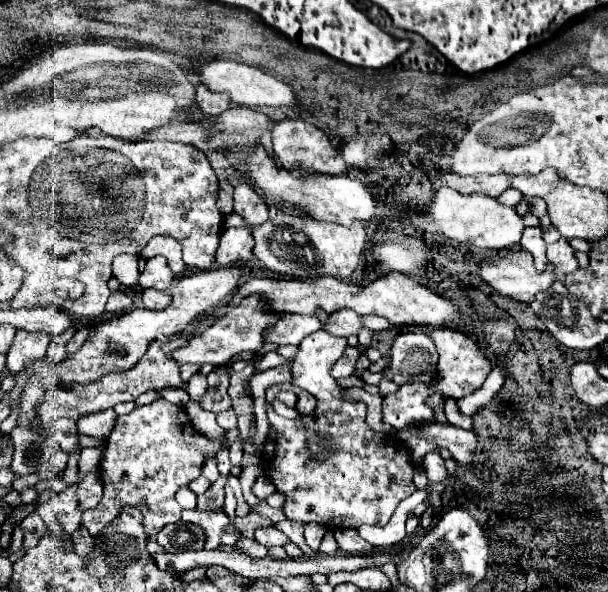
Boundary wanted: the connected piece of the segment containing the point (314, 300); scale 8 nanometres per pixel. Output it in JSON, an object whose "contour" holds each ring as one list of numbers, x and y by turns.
{"contour":[[389,272,373,284,367,286,355,286,345,280,335,280,331,276,321,278,305,278,305,280,285,280,285,278,253,278,247,280,237,294,231,298,227,306,223,306,223,312,233,310,245,296,249,294,263,294,271,308,277,312,299,312,299,314,315,314,317,308,323,308,327,314,347,308,357,314,375,314,381,318,387,318,393,326,403,324,431,324,431,326,459,326,461,316,457,312,457,304,441,298,439,294,431,292,427,286,403,276,401,272]]}

